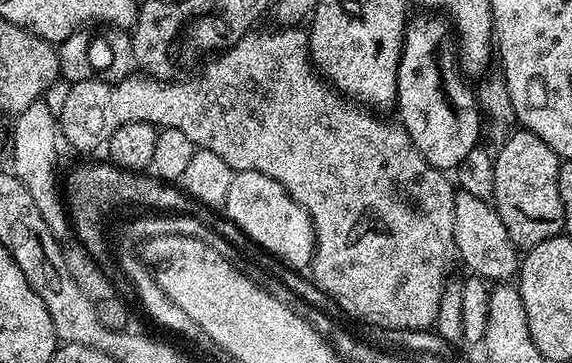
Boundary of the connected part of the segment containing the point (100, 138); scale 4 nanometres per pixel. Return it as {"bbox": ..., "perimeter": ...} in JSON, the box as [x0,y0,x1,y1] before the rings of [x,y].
{"bbox":[58,26,457,330],"perimeter":[[[272,26],[269,32],[253,30],[244,36],[236,45],[219,54],[213,55],[207,61],[208,65],[197,76],[189,80],[173,78],[167,82],[158,80],[147,74],[129,74],[122,80],[109,82],[107,79],[93,78],[83,80],[77,84],[68,84],[68,93],[64,96],[60,108],[58,104],[58,132],[72,148],[80,152],[92,152],[95,148],[103,149],[108,139],[118,130],[118,126],[126,126],[129,122],[146,122],[155,124],[160,128],[173,128],[182,130],[190,142],[194,142],[197,149],[213,151],[224,162],[232,167],[234,173],[254,170],[258,174],[266,174],[266,178],[274,178],[296,201],[306,210],[312,220],[314,234],[316,235],[316,249],[312,252],[310,265],[310,280],[317,284],[342,311],[364,324],[370,324],[373,329],[394,328],[396,330],[422,330],[431,329],[438,318],[438,310],[442,302],[444,288],[453,275],[452,263],[457,263],[456,242],[454,240],[454,198],[457,189],[453,181],[447,180],[445,173],[439,168],[430,166],[426,158],[414,146],[410,134],[404,125],[395,119],[383,120],[383,115],[377,114],[371,107],[357,101],[348,99],[347,96],[336,91],[312,62],[312,53],[308,50],[308,34],[300,26]]]}

